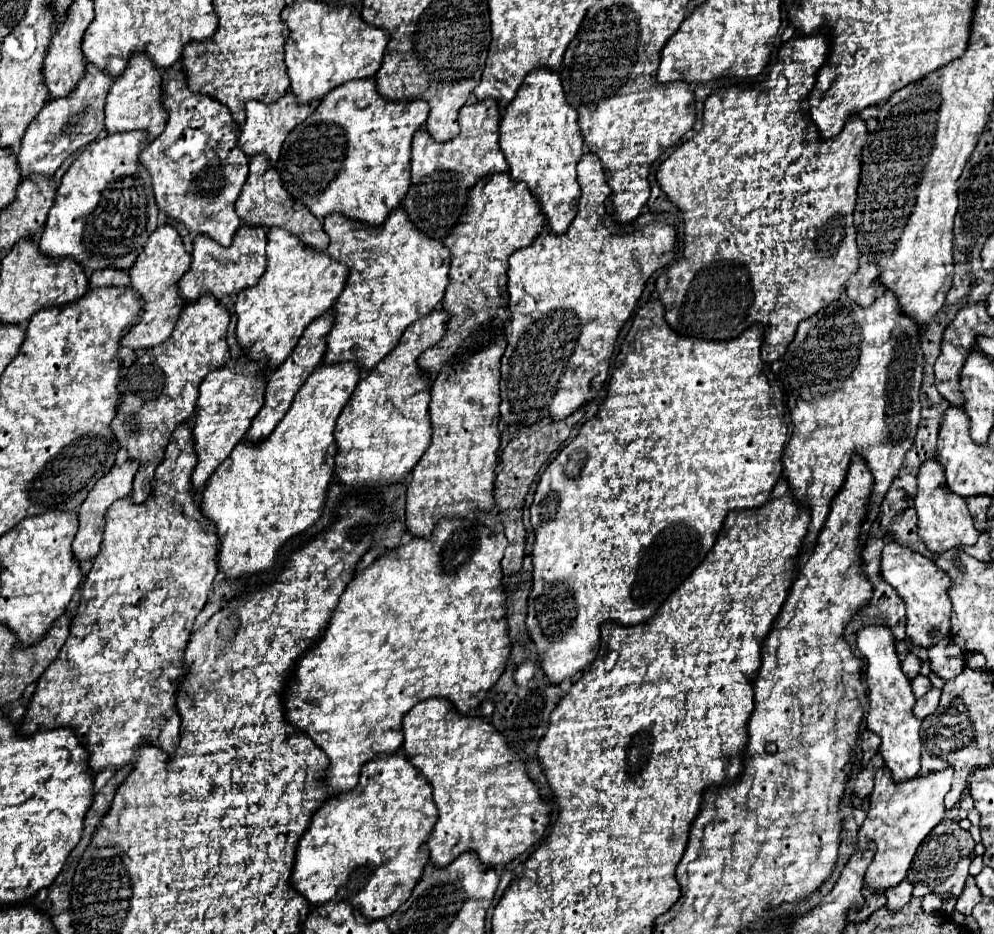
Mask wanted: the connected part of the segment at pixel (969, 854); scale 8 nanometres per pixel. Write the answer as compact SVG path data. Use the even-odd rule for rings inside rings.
M941 820L921 842L907 878L913 882L913 894L915 896L925 896L925 894L939 894L941 898L947 896L959 896L965 880L969 878L969 864L975 858L973 852L973 838L967 830L961 830L955 820Z

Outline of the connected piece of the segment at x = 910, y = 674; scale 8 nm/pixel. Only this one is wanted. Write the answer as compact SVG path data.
M897 642L897 652L899 652L899 658L901 658L901 666L903 666L905 676L907 676L909 680L913 680L913 678L919 674L919 668L921 668L923 662L921 662L915 654L911 654L911 652L907 650L907 644L905 644L905 642Z

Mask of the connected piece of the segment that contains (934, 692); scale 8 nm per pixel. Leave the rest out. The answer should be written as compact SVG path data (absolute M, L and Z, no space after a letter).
M931 688L925 696L921 696L913 708L915 716L917 718L925 718L929 716L937 706L939 706L939 696L941 696L941 690L939 688Z

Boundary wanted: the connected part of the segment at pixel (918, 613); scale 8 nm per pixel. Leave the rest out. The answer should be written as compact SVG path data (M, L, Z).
M893 540L887 542L883 548L881 574L885 582L889 582L903 598L907 606L907 636L917 646L933 646L949 636L951 600L947 598L947 590L951 588L951 578L943 570L939 570L929 558Z

